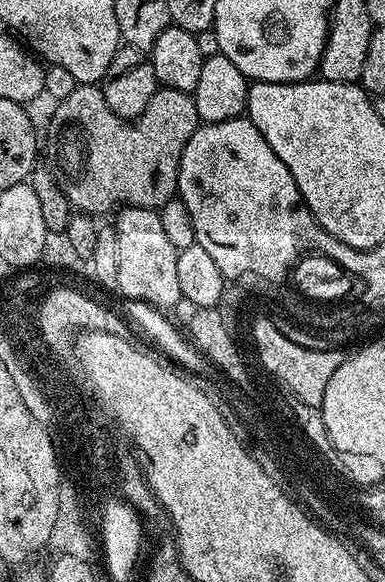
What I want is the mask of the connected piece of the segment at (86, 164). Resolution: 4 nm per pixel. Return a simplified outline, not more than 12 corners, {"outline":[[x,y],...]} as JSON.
{"outline":[[95,85],[49,115],[76,212],[158,209],[201,125],[160,86],[119,118]]}

